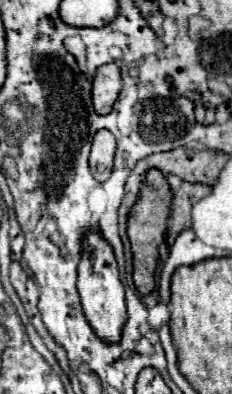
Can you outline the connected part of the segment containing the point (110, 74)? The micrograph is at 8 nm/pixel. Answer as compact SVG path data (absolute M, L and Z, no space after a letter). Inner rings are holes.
M106 64L96 70L94 82L92 82L92 104L96 114L106 116L122 88L122 78L120 78L120 68L116 64Z

